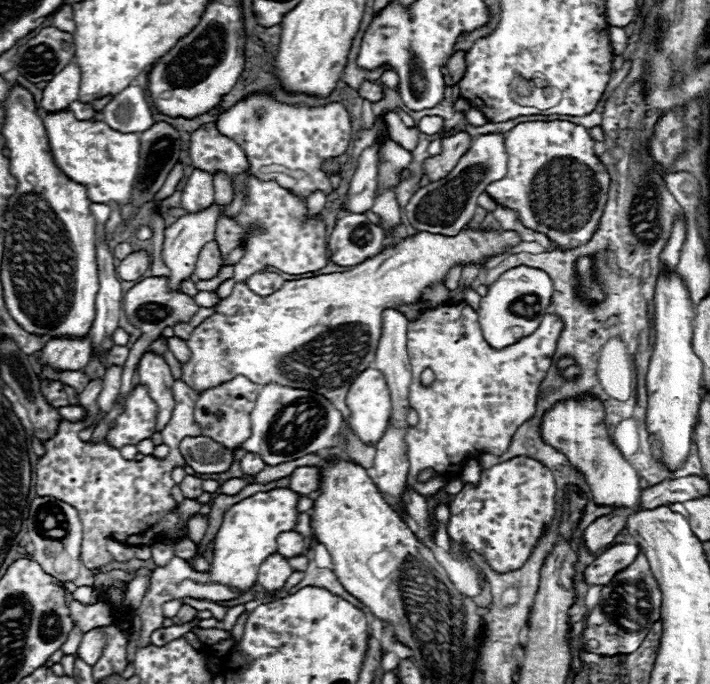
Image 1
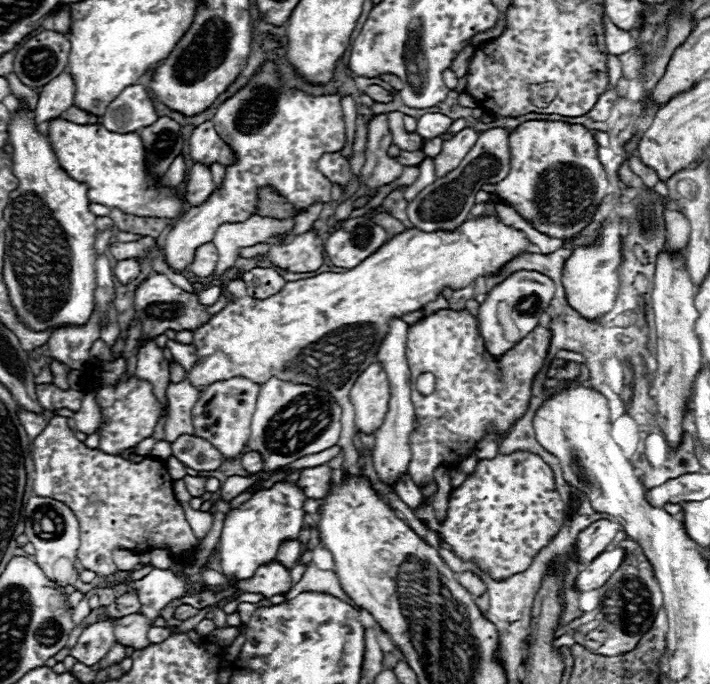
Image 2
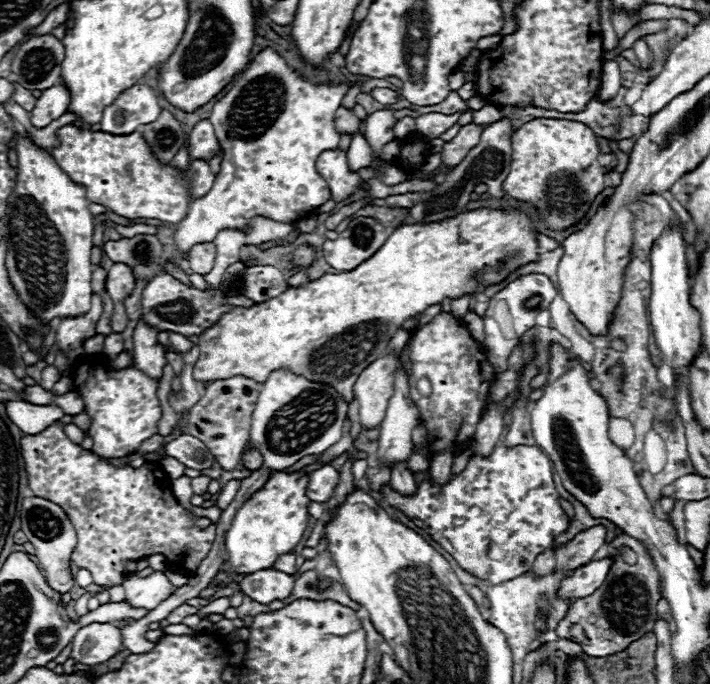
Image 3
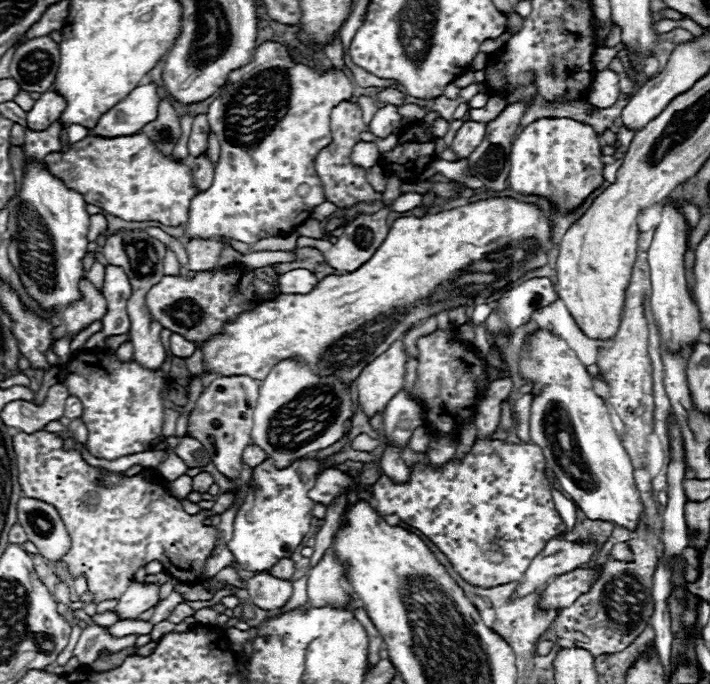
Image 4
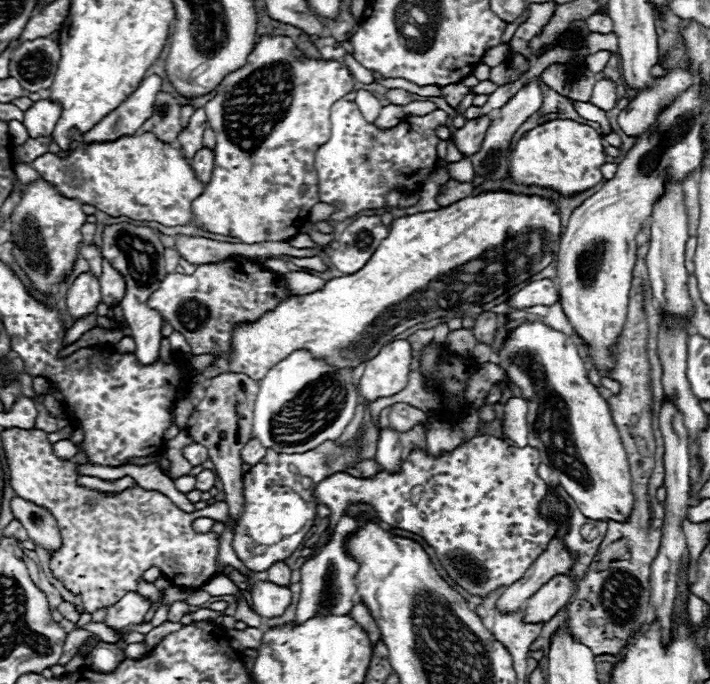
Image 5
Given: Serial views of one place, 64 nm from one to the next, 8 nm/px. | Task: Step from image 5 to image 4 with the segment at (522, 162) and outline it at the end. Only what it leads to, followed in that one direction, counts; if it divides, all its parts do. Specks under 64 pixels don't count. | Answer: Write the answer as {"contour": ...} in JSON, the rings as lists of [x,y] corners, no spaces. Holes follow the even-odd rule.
{"contour":[[[542,118],[524,128],[512,144],[510,186],[520,194],[540,194],[558,204],[560,210],[570,210],[596,190],[602,182],[602,146],[592,126],[570,118]]]}

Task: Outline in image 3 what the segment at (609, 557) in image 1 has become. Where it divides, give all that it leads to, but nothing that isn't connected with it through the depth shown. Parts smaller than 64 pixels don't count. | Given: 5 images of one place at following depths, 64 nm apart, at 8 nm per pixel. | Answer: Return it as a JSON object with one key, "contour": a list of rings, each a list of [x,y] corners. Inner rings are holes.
{"contour":[[[602,558],[602,560],[596,560],[596,562],[590,562],[586,566],[576,568],[570,576],[566,576],[560,582],[556,596],[562,598],[562,600],[564,598],[576,600],[576,598],[592,594],[604,582],[604,578],[610,570],[610,564],[612,564],[610,558]]]}

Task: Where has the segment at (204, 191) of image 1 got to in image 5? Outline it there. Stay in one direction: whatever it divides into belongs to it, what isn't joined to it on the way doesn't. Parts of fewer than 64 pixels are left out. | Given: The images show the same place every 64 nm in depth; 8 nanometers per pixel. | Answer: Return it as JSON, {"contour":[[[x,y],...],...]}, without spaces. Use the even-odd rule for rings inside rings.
{"contour":[[[200,148],[194,158],[192,158],[192,164],[190,164],[198,176],[200,182],[208,184],[210,182],[210,176],[212,176],[212,166],[214,166],[214,152],[210,148]]]}

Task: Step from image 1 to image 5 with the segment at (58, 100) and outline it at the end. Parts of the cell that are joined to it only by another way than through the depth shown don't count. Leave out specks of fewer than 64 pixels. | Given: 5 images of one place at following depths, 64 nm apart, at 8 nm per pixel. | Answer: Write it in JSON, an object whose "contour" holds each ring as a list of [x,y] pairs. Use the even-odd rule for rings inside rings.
{"contour":[[[40,100],[34,102],[32,108],[24,112],[24,126],[28,130],[30,138],[40,138],[40,136],[50,136],[58,118],[60,118],[60,104],[54,104],[50,100]]]}

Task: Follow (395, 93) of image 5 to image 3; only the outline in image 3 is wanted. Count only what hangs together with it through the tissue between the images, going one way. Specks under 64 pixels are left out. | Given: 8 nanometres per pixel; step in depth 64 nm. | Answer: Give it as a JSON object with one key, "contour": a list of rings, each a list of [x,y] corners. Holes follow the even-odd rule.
{"contour":[[[376,88],[376,90],[372,90],[372,96],[374,96],[374,100],[378,100],[380,104],[386,104],[386,106],[398,102],[398,98],[400,98],[400,94],[390,88]]]}

